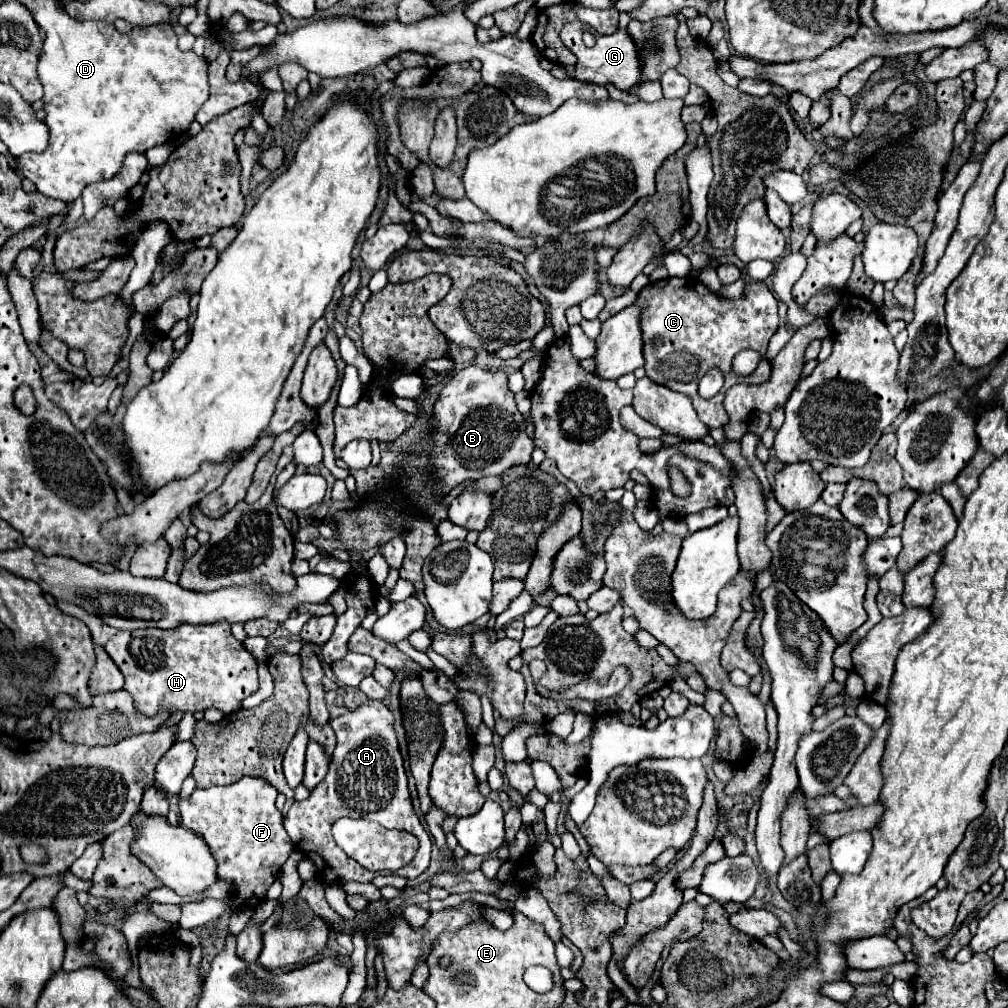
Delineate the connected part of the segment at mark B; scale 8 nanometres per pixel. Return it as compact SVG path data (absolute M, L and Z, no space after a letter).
M470 365L454 373L454 377L440 391L440 397L434 405L434 427L436 427L434 433L436 447L432 449L432 463L440 479L434 487L434 495L450 493L452 487L460 485L466 479L502 475L510 467L526 465L532 459L534 445L532 439L526 435L526 429L522 425L522 413L516 407L514 393L508 389L508 375L504 371L486 371L476 365Z

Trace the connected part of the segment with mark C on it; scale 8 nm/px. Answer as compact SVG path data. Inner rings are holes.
M668 277L644 287L636 299L644 305L642 317L642 333L644 333L644 359L646 359L646 375L676 391L684 393L692 399L694 409L708 427L722 429L728 425L730 417L722 405L726 391L738 383L764 383L772 375L772 365L766 359L766 349L770 337L778 329L778 299L762 281L752 281L746 285L746 293L742 299L730 301L720 299L706 285L702 285L696 277ZM742 349L754 349L762 353L762 361L758 369L748 377L738 377L732 371L732 359ZM718 367L724 375L724 387L712 397L702 399L698 395L700 377L706 371Z

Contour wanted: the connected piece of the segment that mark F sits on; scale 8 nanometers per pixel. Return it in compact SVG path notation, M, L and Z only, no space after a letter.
M242 777L226 787L194 789L186 801L180 801L180 821L208 843L218 861L218 877L234 883L240 905L254 907L264 901L268 887L280 877L280 869L294 849L282 825L284 817L276 809L276 797L276 787L262 777Z

